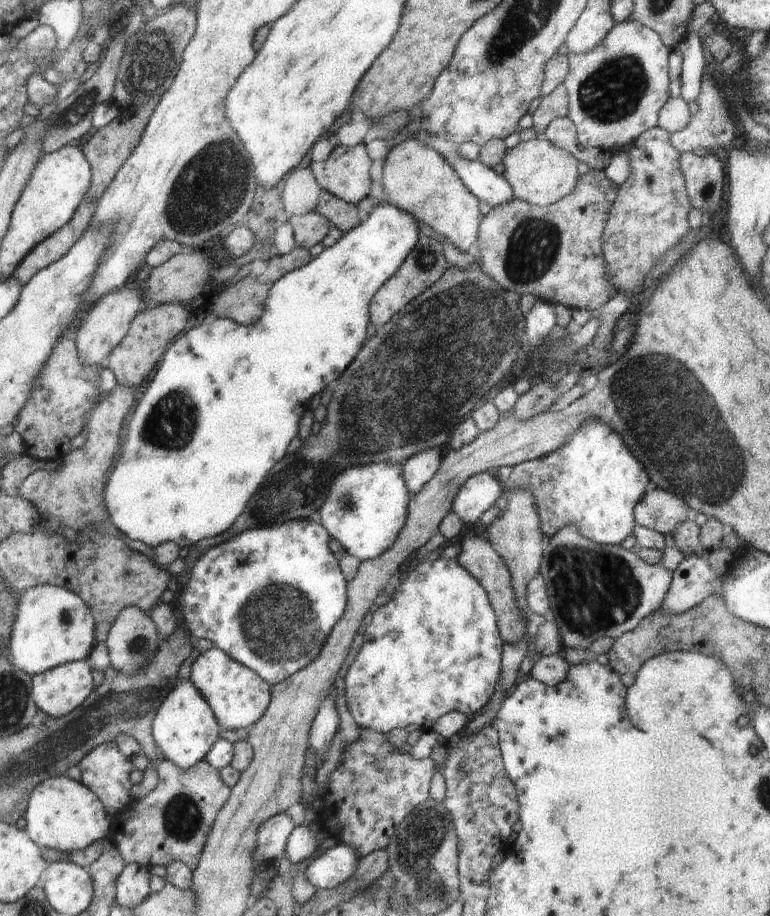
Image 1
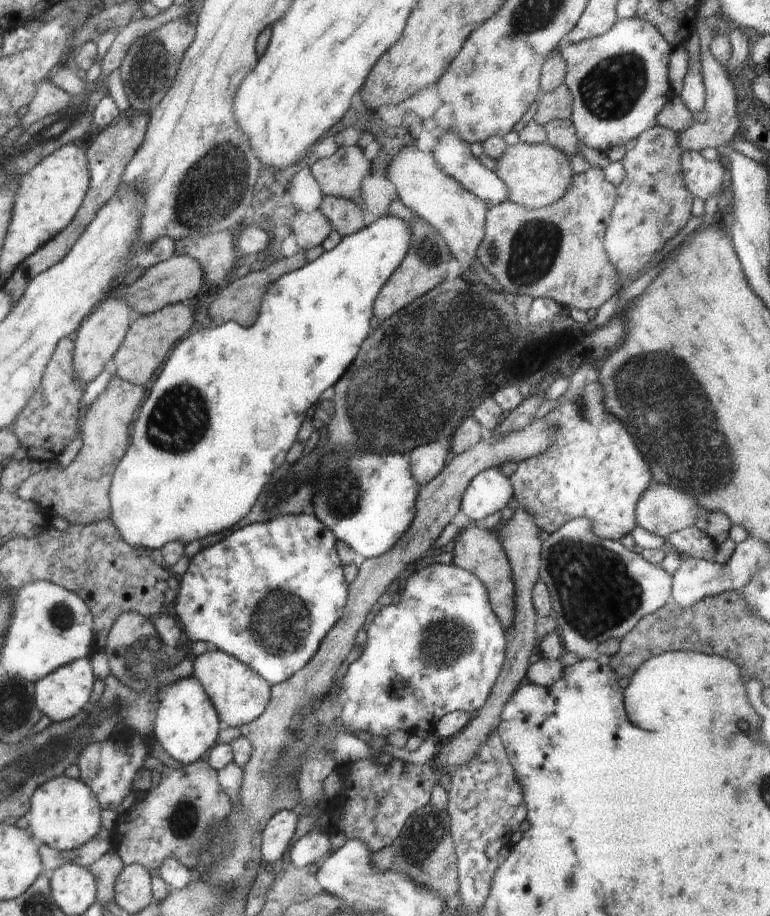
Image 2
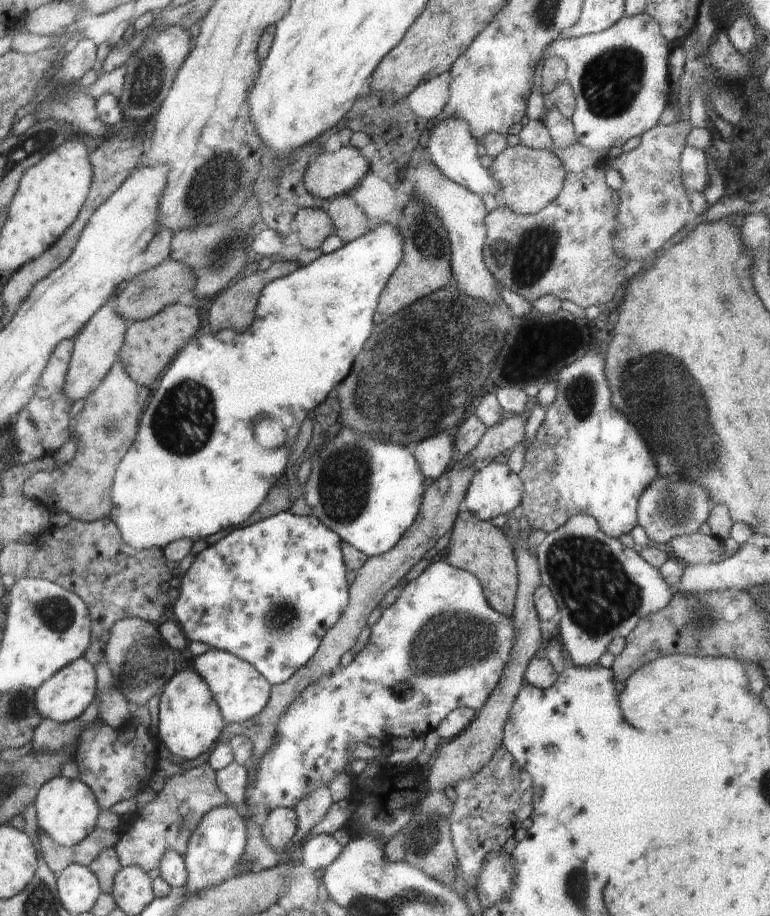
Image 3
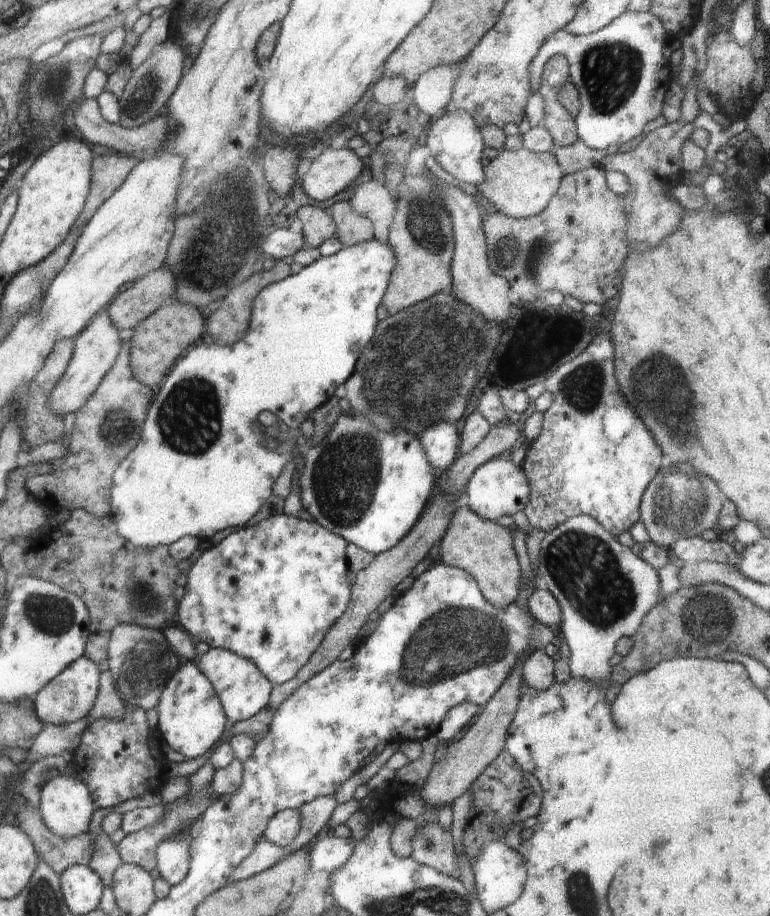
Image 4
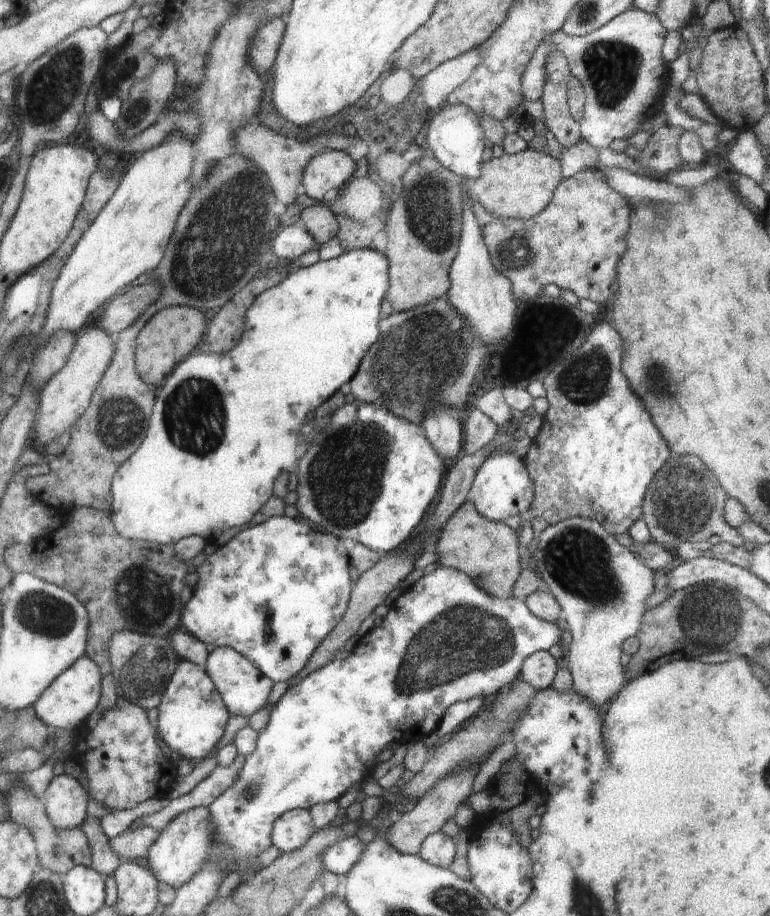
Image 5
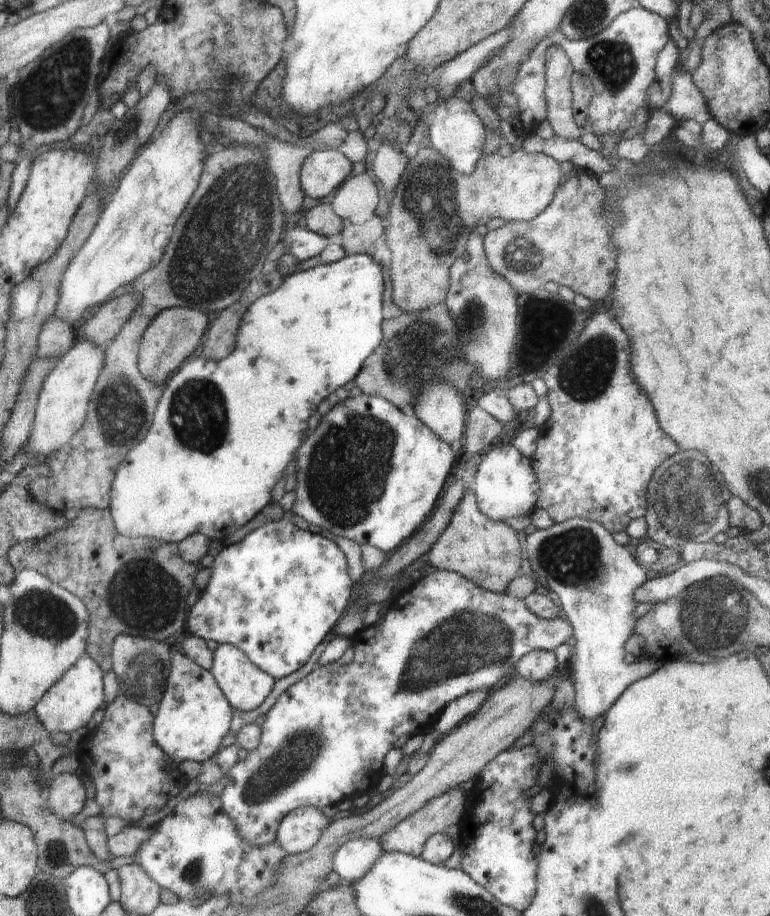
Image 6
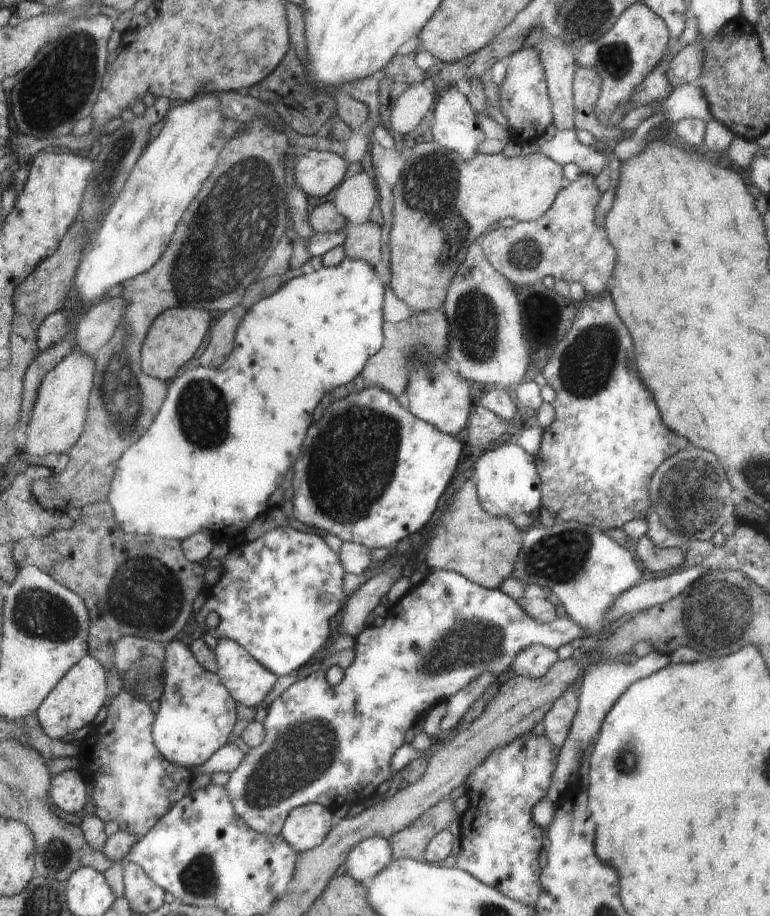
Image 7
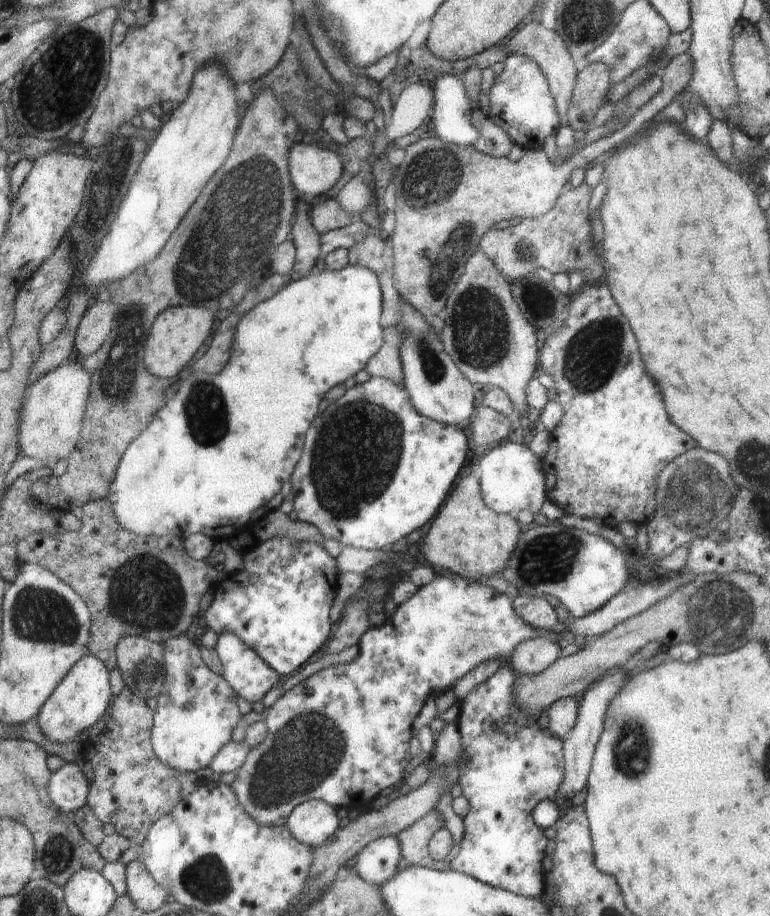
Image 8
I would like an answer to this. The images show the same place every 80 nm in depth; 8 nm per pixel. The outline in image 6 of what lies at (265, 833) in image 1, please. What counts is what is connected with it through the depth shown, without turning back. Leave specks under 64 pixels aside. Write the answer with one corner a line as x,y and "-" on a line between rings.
302,807
290,811
280,823
277,842
287,853
310,851
330,823
318,807

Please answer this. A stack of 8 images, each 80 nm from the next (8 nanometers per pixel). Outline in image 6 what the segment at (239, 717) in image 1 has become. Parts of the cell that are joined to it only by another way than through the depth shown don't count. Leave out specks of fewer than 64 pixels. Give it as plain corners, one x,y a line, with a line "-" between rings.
233,644
218,645
213,652
213,665
209,671
215,675
219,687
223,689
224,696
230,701
232,708
236,708
236,710
258,708
274,688
274,677
271,673
264,672
259,665
250,659
247,653
242,652

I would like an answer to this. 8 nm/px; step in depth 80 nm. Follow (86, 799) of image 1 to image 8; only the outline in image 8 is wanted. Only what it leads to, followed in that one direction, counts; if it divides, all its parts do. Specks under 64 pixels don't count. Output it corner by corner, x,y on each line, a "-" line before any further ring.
64,763
51,778
52,800
62,812
72,814
84,808
88,796
88,780
77,763

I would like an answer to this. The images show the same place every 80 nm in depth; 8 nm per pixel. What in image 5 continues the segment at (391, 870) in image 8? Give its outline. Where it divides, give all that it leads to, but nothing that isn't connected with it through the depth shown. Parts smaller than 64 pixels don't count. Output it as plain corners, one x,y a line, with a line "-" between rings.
357,836
346,837
324,850
321,856
326,870
346,876
359,863
366,843

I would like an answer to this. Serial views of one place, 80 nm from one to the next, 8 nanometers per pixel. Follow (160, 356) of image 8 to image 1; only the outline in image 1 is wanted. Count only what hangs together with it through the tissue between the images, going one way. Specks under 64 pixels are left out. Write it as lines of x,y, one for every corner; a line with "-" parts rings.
164,303
163,305
148,306
144,312
136,315
131,324
131,330
127,332
127,338
119,347
113,348
111,359
108,360
108,368
112,370
118,385
138,387
144,378
156,368
160,356
164,354
170,340
174,340
186,326
188,310
180,303

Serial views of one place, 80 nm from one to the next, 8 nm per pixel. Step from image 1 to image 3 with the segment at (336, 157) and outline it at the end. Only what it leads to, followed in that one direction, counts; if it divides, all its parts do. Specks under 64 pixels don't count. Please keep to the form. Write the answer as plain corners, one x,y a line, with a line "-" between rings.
344,146
336,152
320,152
304,176
307,192
318,199
340,197
350,192
369,172
369,162
358,148

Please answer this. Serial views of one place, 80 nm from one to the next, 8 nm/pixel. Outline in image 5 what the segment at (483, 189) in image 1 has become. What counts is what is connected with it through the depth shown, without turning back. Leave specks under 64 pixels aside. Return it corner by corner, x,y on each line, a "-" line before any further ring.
446,104
434,117
428,133
426,144
430,152
438,162
452,171
456,176
464,179
475,179
480,174
480,167
483,163
485,146
488,144
481,127
481,120
469,106
465,104

